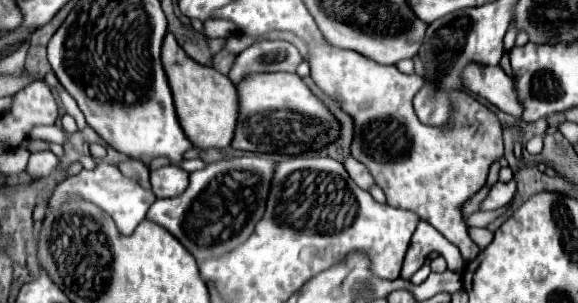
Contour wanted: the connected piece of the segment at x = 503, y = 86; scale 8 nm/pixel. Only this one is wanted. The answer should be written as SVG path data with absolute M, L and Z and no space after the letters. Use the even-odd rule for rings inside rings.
M470 64L464 70L464 84L470 92L486 98L498 110L522 118L522 102L518 100L518 92L514 80L504 74L500 66L478 66Z

